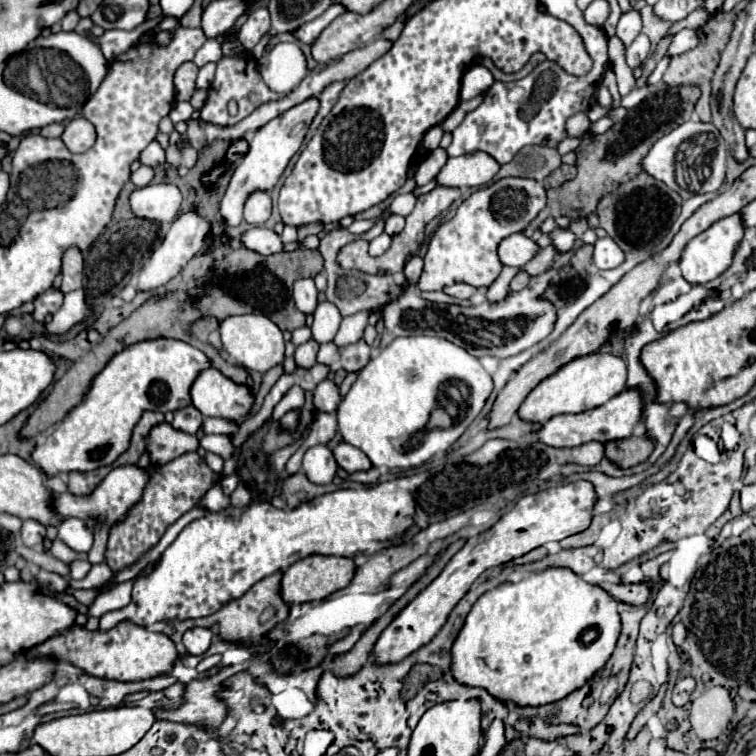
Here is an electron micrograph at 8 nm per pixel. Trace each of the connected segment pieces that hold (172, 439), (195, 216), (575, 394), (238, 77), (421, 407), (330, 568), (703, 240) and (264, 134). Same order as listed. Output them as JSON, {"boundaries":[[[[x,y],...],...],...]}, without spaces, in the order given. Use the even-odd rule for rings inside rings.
{"boundaries":[[[[167,423],[155,425],[147,441],[147,451],[151,453],[153,465],[163,465],[167,461],[173,461],[183,453],[197,451],[197,447],[199,447],[199,439],[195,435],[173,429]]],[[[189,209],[187,213],[181,213],[175,223],[171,225],[169,233],[165,235],[163,243],[155,249],[155,253],[151,255],[151,259],[145,263],[145,267],[141,269],[141,277],[139,277],[139,289],[141,291],[149,291],[155,289],[159,285],[165,285],[169,279],[173,279],[177,273],[183,271],[183,267],[199,253],[203,251],[203,247],[207,245],[207,241],[211,239],[211,229],[213,229],[213,221],[199,215],[197,209]]],[[[587,355],[573,359],[571,363],[563,365],[557,373],[543,379],[523,401],[519,407],[519,417],[525,421],[545,423],[553,415],[561,413],[581,413],[593,407],[607,403],[611,397],[619,395],[625,389],[627,379],[627,365],[621,357],[615,355]]],[[[241,53],[241,55],[229,55],[229,57],[223,57],[219,63],[217,63],[217,71],[215,71],[215,79],[209,87],[209,93],[207,93],[207,101],[201,109],[201,119],[207,121],[207,123],[213,123],[213,125],[235,125],[239,123],[241,119],[245,119],[247,115],[251,115],[259,105],[267,103],[267,101],[275,101],[283,97],[281,93],[275,93],[271,91],[263,77],[259,77],[259,69],[255,65],[255,59],[249,57],[247,53]],[[229,99],[237,99],[237,105],[239,105],[239,113],[235,117],[231,117],[227,113],[227,103]]],[[[397,337],[361,369],[357,381],[343,397],[337,409],[337,431],[343,441],[361,449],[375,467],[421,467],[435,453],[447,451],[465,433],[485,407],[491,391],[493,381],[489,373],[479,359],[471,357],[465,349],[439,337]],[[451,379],[469,385],[469,415],[459,423],[453,423],[449,429],[425,429],[431,411],[439,405],[439,387]],[[413,435],[421,437],[411,441]]],[[[309,555],[309,557],[293,563],[291,567],[287,567],[283,571],[283,577],[281,577],[283,601],[293,605],[293,603],[307,603],[307,601],[327,599],[331,593],[347,587],[349,581],[353,579],[353,573],[355,573],[353,559],[327,557],[327,555]]],[[[735,213],[735,215],[731,215],[731,217],[719,219],[719,221],[713,223],[707,231],[699,233],[697,237],[693,237],[693,239],[685,245],[685,249],[683,249],[681,257],[679,257],[679,263],[677,263],[679,269],[681,269],[681,273],[683,273],[683,277],[685,277],[685,281],[691,283],[691,285],[703,285],[703,283],[719,277],[719,275],[731,265],[733,251],[735,251],[735,247],[737,247],[739,241],[741,241],[743,231],[745,231],[745,229],[741,227],[741,217],[739,217],[739,213]]],[[[307,99],[301,105],[295,105],[289,111],[285,111],[283,115],[275,117],[273,121],[269,121],[265,127],[261,127],[255,133],[253,141],[249,143],[249,151],[237,165],[237,169],[229,181],[229,187],[221,199],[221,205],[219,205],[221,221],[225,223],[225,227],[237,227],[243,221],[243,205],[251,193],[271,191],[275,187],[275,183],[283,175],[287,163],[291,161],[291,157],[299,151],[303,137],[307,133],[307,127],[311,125],[317,109],[319,109],[319,101]]]]}

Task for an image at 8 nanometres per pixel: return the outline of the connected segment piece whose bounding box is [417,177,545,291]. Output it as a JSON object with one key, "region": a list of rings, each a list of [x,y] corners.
{"region":[[[507,177],[499,179],[489,187],[475,191],[465,199],[455,217],[445,221],[433,235],[421,279],[417,283],[419,291],[441,291],[453,283],[467,283],[473,287],[489,287],[503,265],[497,257],[497,245],[503,237],[523,231],[537,213],[545,207],[545,187],[531,179]]]}

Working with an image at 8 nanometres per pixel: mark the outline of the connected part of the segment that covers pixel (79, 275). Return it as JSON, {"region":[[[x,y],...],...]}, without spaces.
{"region":[[[69,247],[63,253],[63,283],[61,283],[61,291],[73,291],[81,287],[81,279],[83,279],[83,251],[79,247]]]}

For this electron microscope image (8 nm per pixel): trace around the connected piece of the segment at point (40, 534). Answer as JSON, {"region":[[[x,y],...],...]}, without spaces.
{"region":[[[25,519],[21,529],[21,541],[27,547],[33,547],[33,545],[41,545],[43,539],[45,539],[45,525],[35,519]]]}

